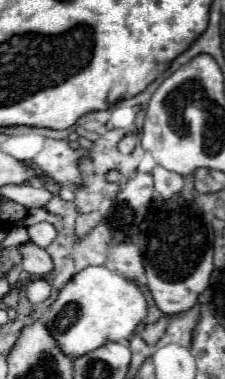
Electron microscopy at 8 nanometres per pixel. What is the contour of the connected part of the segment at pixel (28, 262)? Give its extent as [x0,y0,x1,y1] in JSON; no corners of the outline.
[20,241,54,277]

